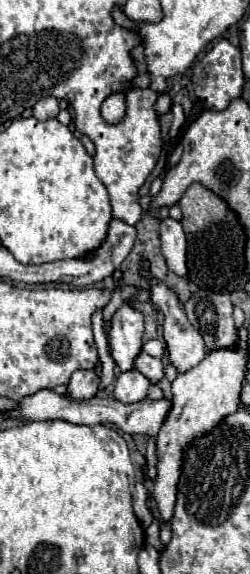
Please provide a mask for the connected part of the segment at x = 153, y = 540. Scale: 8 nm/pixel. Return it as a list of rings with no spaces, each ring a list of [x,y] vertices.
[[[154,520],[149,528],[146,529],[146,543],[151,544],[155,547],[160,553],[165,550],[165,547],[160,541],[160,521]]]

